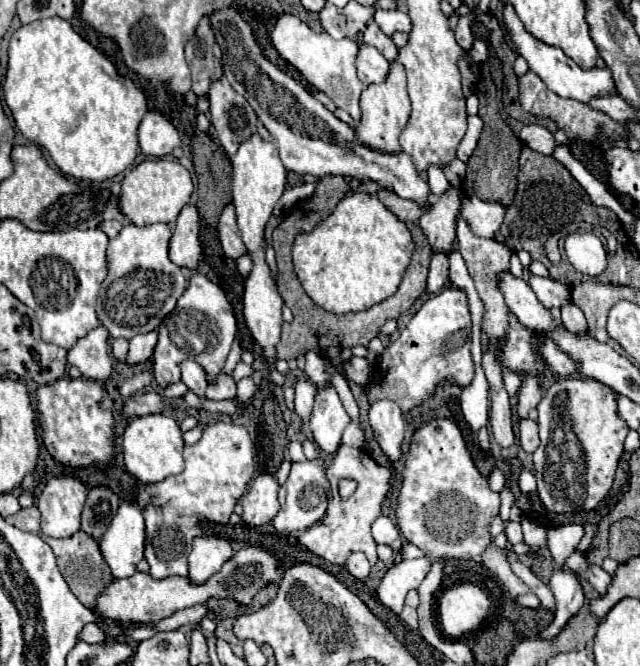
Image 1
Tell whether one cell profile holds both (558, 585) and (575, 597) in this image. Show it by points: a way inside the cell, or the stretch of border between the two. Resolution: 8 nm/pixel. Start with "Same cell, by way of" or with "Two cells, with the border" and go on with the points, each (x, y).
Same cell, by way of (573, 586)

